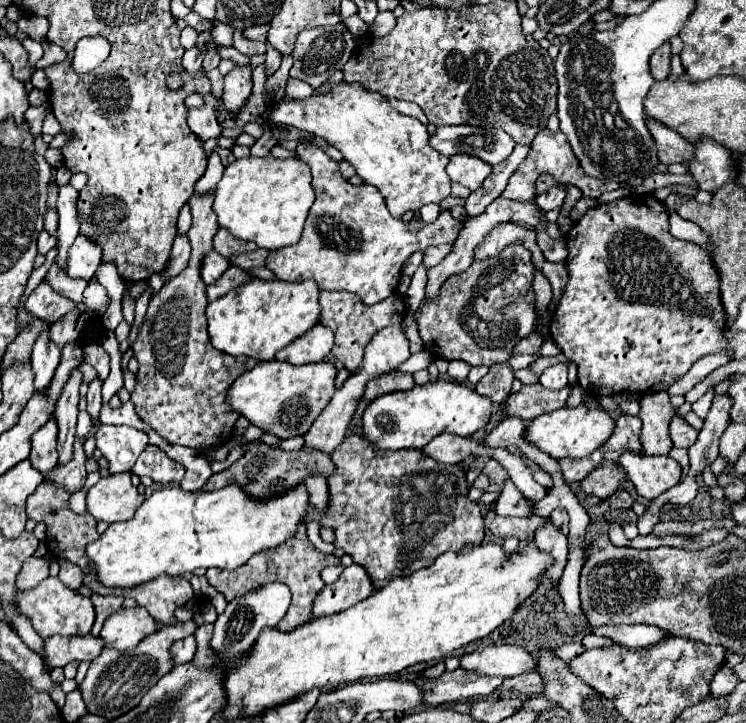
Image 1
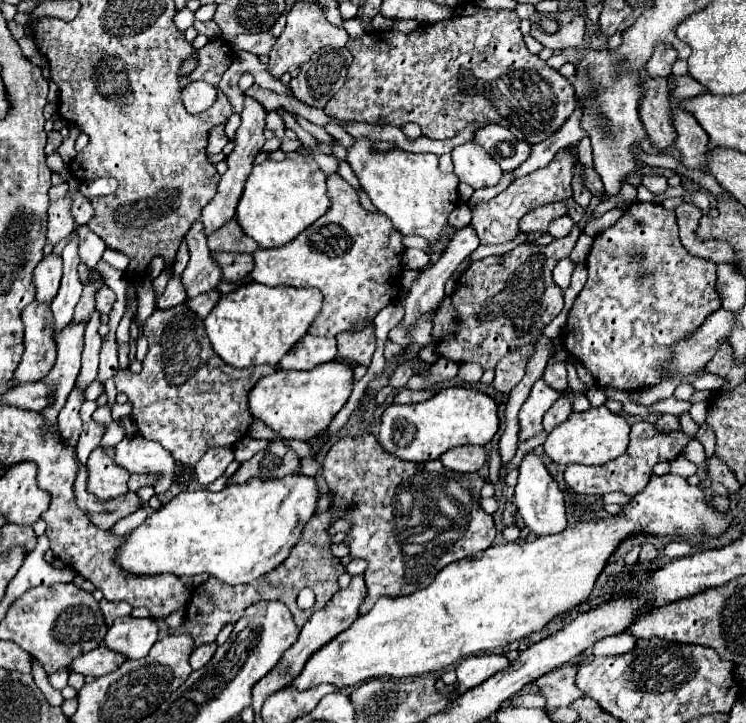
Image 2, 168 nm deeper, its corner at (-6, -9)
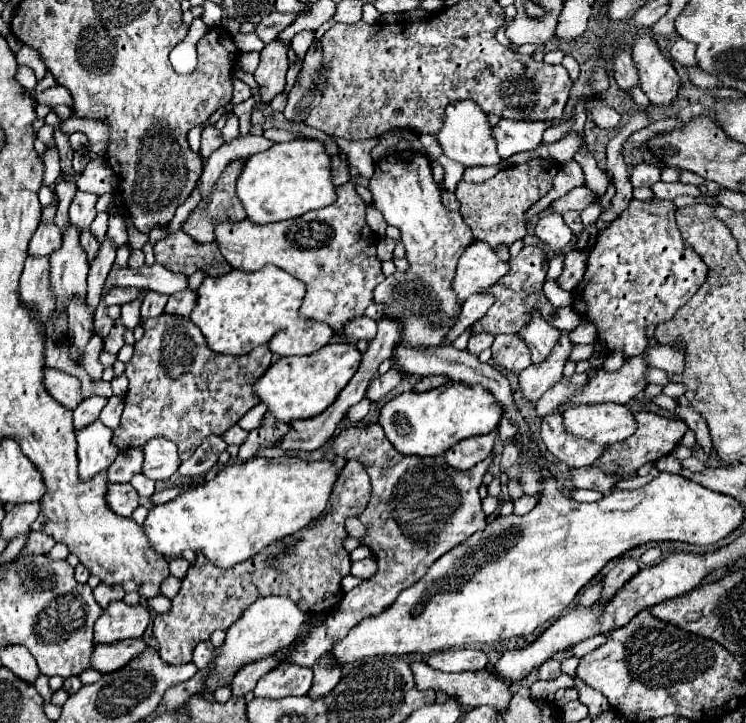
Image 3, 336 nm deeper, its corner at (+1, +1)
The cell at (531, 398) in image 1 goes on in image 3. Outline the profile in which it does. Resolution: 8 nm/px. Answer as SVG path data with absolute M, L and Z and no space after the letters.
M560 413L544 417L540 437L546 449L560 461L570 463L570 467L590 467L604 453L604 447L594 445L594 441L586 441L584 437L574 437L570 433L566 435Z

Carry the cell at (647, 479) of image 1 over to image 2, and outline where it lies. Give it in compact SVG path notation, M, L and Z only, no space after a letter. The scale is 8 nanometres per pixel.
M669 473L669 475L653 475L653 477L649 479L649 485L647 485L641 493L637 493L637 495L631 499L631 503L625 505L623 513L617 515L615 519L611 517L611 519L597 521L597 523L577 523L577 525L567 527L563 533L557 533L557 535L527 537L525 541L521 541L521 545L517 545L517 543L499 543L499 545L491 545L487 551L477 553L475 559L473 559L473 557L467 557L467 559L461 559L461 561L455 561L455 563L443 567L443 569L435 575L435 579L433 579L433 583L431 583L429 587L425 587L425 589L421 589L421 591L417 591L417 593L413 593L413 595L397 597L397 599L393 599L393 597L381 597L381 599L375 603L375 607L373 607L369 613L361 615L361 617L359 617L347 631L339 633L339 635L333 637L325 647L321 647L319 651L315 651L315 653L307 659L303 671L301 671L289 685L295 687L295 689L299 689L299 691L307 691L307 689L317 687L317 685L321 685L321 683L331 683L331 685L335 685L337 689L345 689L345 687L357 687L357 685L361 685L361 683L365 683L365 681L369 681L369 679L373 679L373 677L395 677L395 679L403 679L403 677L423 675L423 673L429 673L429 671L441 671L441 669L447 669L449 665L457 663L461 657L469 657L469 655L475 655L475 653L479 653L479 651L489 651L489 649L495 649L495 647L503 647L503 645L507 645L507 643L511 643L511 641L515 641L515 639L527 637L529 633L543 629L545 623L549 623L555 615L565 613L565 611L573 609L575 605L583 603L583 601L589 597L589 593L591 593L591 589L593 589L593 583L595 583L597 575L603 571L603 567L605 567L609 555L615 551L615 547L621 543L621 539L625 539L625 537L629 537L629 535L633 535L633 533L653 533L653 535L697 535L697 533L707 533L707 535L711 535L711 537L719 537L727 527L729 527L729 519L727 519L727 515L723 515L723 513L715 513L715 511L705 503L705 495L703 495L703 491L701 491L699 487L695 487L695 485L689 485L685 477L671 475L671 473Z

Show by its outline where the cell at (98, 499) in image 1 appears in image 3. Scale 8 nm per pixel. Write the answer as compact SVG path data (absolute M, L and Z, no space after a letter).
M94 421L74 433L78 443L78 473L84 481L112 465L118 455L118 449L112 445L112 429Z

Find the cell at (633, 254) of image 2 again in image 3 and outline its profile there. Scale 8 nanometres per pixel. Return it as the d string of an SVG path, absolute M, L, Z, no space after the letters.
M632 199L628 209L596 237L584 279L572 295L574 309L598 325L598 339L606 341L608 351L622 349L626 357L642 355L648 347L646 327L670 321L706 281L706 263L682 241L674 213L672 201Z

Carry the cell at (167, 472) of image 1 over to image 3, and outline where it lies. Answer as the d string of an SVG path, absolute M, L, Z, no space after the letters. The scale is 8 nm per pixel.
M132 448L119 453L114 459L114 465L110 465L108 469L108 481L110 483L118 483L120 479L128 481L132 475L141 473L143 461L143 453L140 448Z

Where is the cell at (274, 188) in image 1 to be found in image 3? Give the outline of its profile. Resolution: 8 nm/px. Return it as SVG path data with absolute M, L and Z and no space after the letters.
M320 141L276 143L268 151L248 157L238 177L238 197L252 223L276 223L300 217L312 209L322 209L336 201L336 185L332 183L330 155Z

